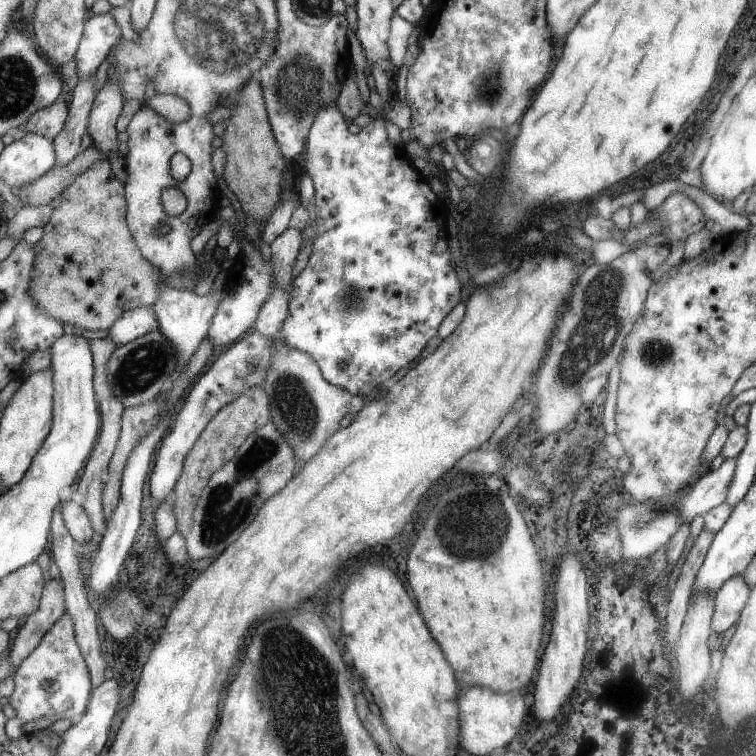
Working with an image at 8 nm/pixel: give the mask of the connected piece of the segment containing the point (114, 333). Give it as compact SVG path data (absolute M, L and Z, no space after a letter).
M144 306L134 308L114 321L110 330L108 330L107 338L112 340L116 346L128 344L132 340L136 340L139 336L148 334L150 330L159 327L158 320L151 313L152 307Z

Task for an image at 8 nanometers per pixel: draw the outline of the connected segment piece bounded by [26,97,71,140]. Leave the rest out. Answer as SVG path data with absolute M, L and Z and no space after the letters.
M60 97L60 100L52 106L39 110L30 122L26 124L26 130L34 134L40 134L55 140L55 138L66 128L70 118L71 105L68 100Z

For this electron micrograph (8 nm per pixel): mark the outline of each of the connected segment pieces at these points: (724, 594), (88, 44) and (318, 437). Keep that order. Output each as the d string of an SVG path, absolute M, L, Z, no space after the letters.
M744 573L736 574L721 586L714 599L711 624L713 632L723 634L737 622L750 592L752 592L752 586L746 584Z
M111 12L93 14L86 20L74 62L78 78L95 74L111 49L122 38L122 31Z
M278 340L278 352L265 369L264 390L270 395L274 424L288 436L296 458L310 458L338 428L346 414L357 414L364 408L362 396L330 383L317 366L317 359Z

